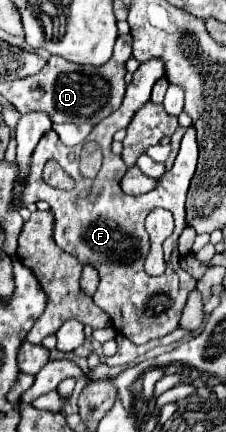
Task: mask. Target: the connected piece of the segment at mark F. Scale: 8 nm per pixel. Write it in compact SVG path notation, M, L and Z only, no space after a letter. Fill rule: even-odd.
M151 59L147 63L141 63L139 69L133 73L133 81L129 83L129 87L125 91L121 107L117 111L113 111L113 115L105 117L103 125L97 125L95 135L93 135L93 131L89 133L87 141L97 141L103 151L103 167L95 179L85 179L79 173L79 165L75 161L67 159L69 153L79 157L81 145L67 147L61 143L61 139L57 135L43 135L31 153L29 175L25 177L21 195L22 207L26 207L29 203L35 203L35 201L47 201L51 205L51 211L55 217L55 231L53 231L55 243L63 251L79 257L81 263L91 261L91 265L97 267L101 281L99 281L99 287L93 295L93 301L101 309L105 309L105 313L111 317L113 327L121 335L125 335L129 341L133 341L135 345L143 345L147 341L159 339L159 337L175 331L179 327L179 319L181 319L181 311L185 307L187 295L197 285L197 281L187 271L181 269L179 249L177 249L177 239L187 225L187 221L185 221L185 195L189 189L189 181L195 173L195 165L197 165L195 127L189 127L185 131L183 139L181 139L179 155L173 163L173 169L165 171L159 185L145 195L127 195L121 191L121 179L127 171L127 165L123 163L121 155L115 155L111 151L113 133L119 129L125 129L129 125L135 111L141 109L149 101L151 87L163 73L165 73L165 67L163 67L163 61L159 61L159 59ZM49 159L59 161L61 167L73 177L75 187L71 191L53 189L43 181L41 171ZM155 207L163 207L173 213L175 231L163 243L165 261L167 261L165 273L159 277L149 277L143 269L143 261L149 253L149 235L145 231L145 217Z

